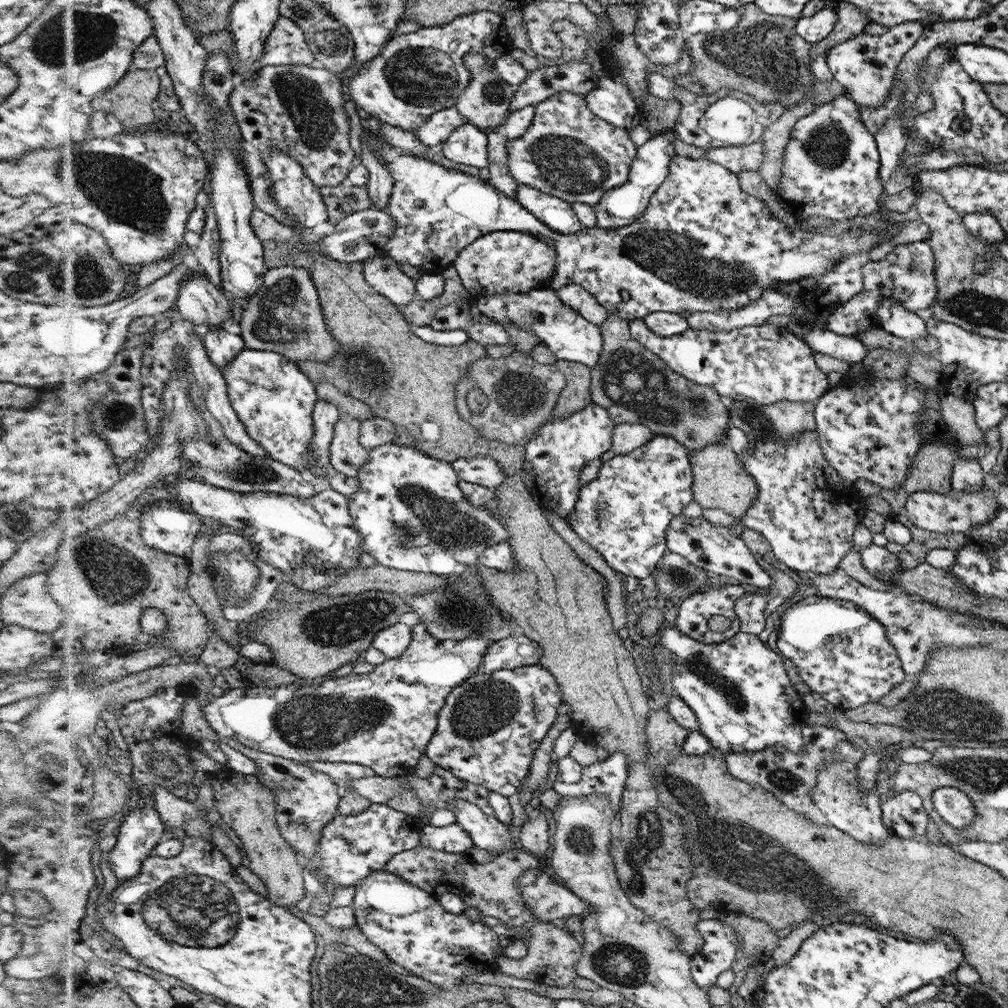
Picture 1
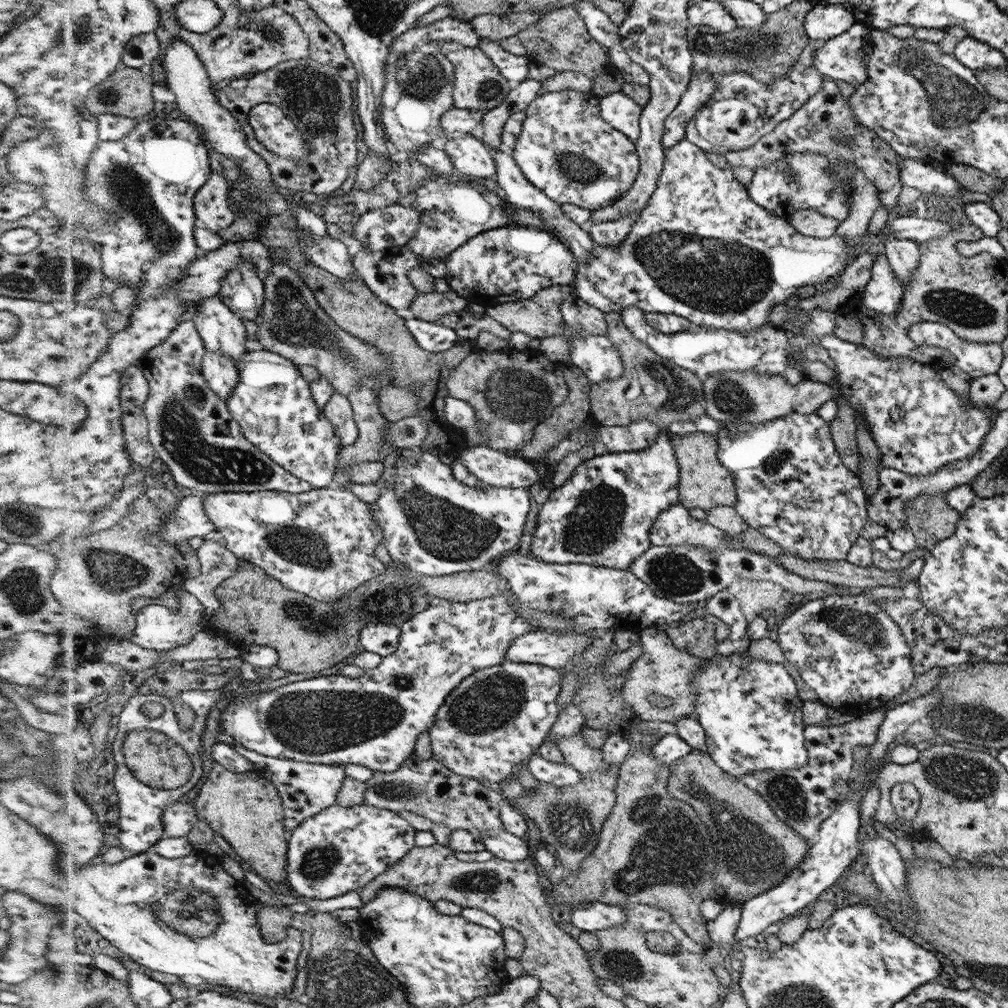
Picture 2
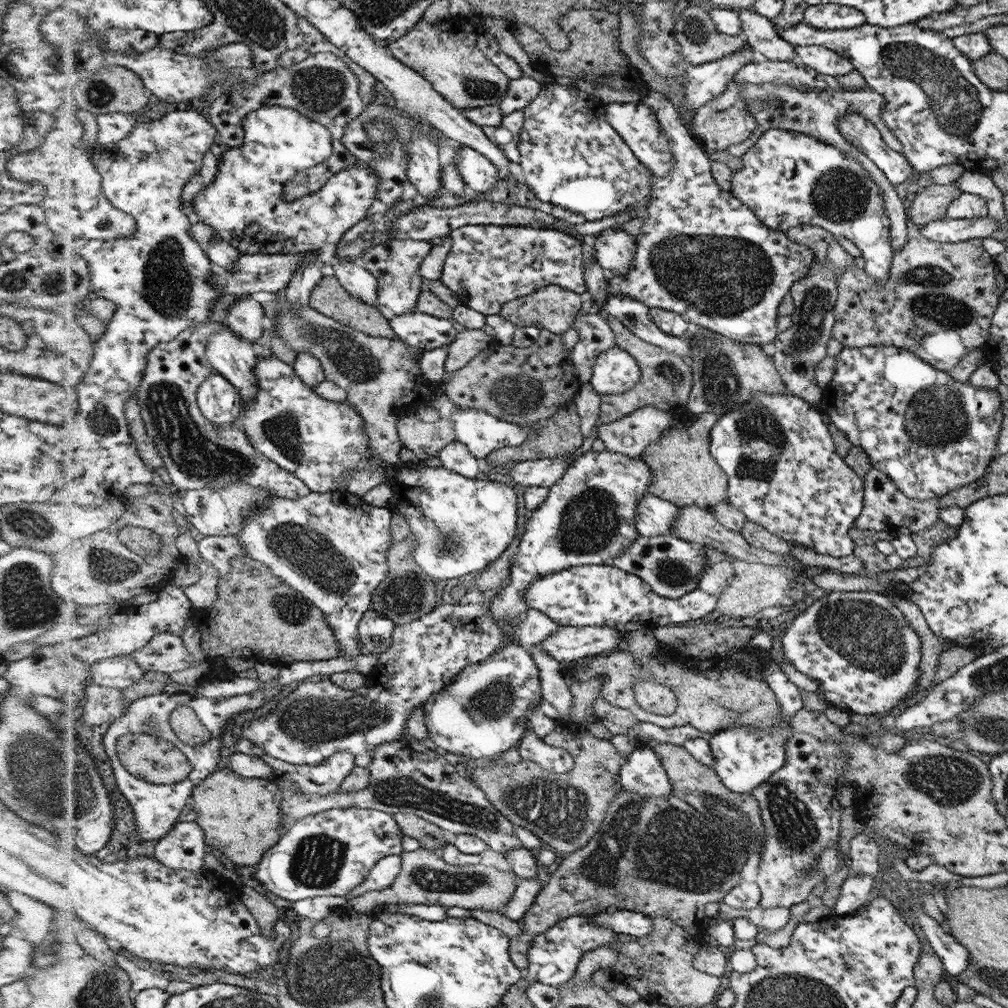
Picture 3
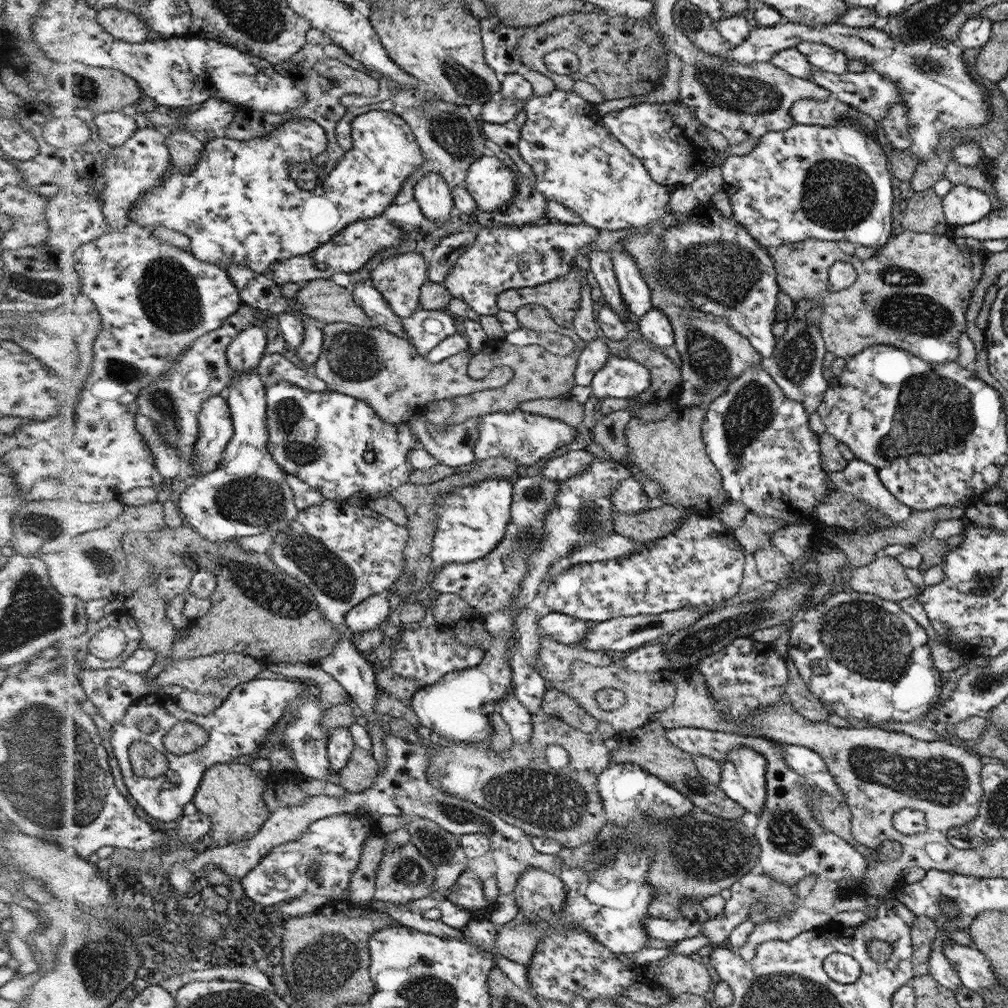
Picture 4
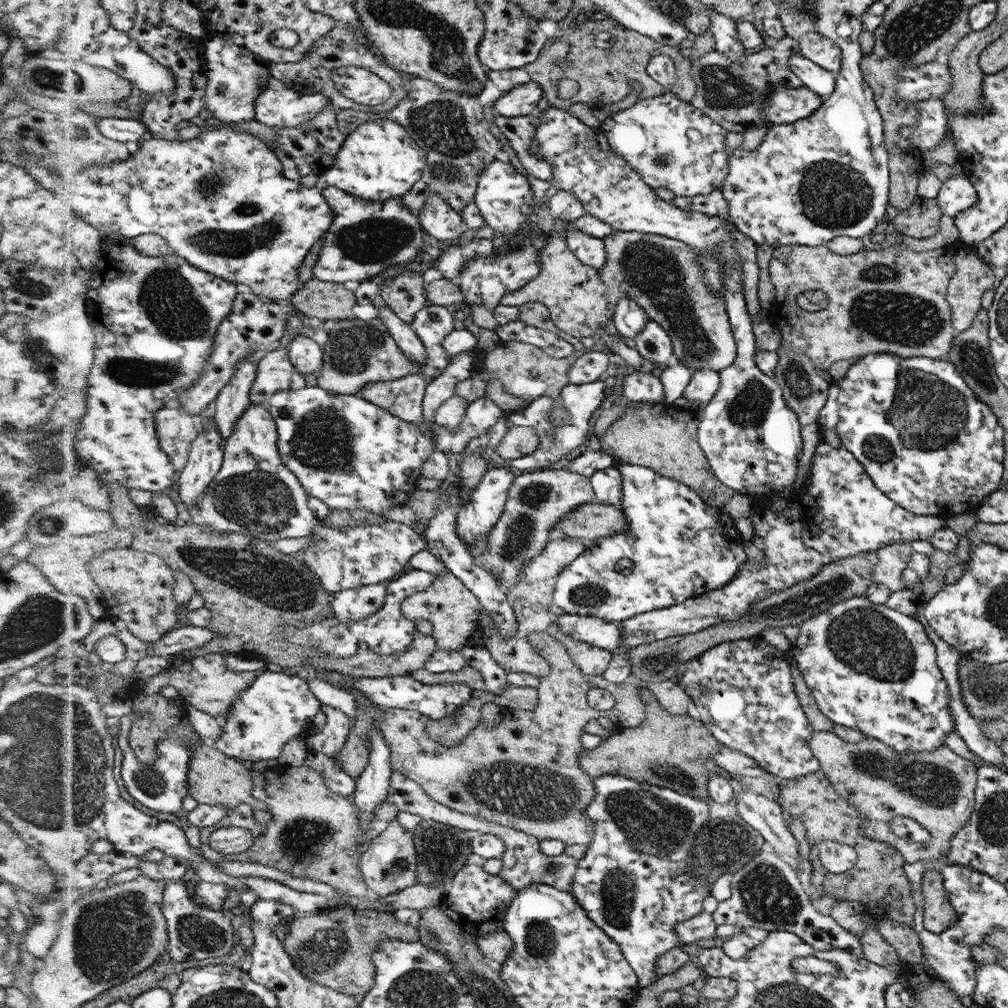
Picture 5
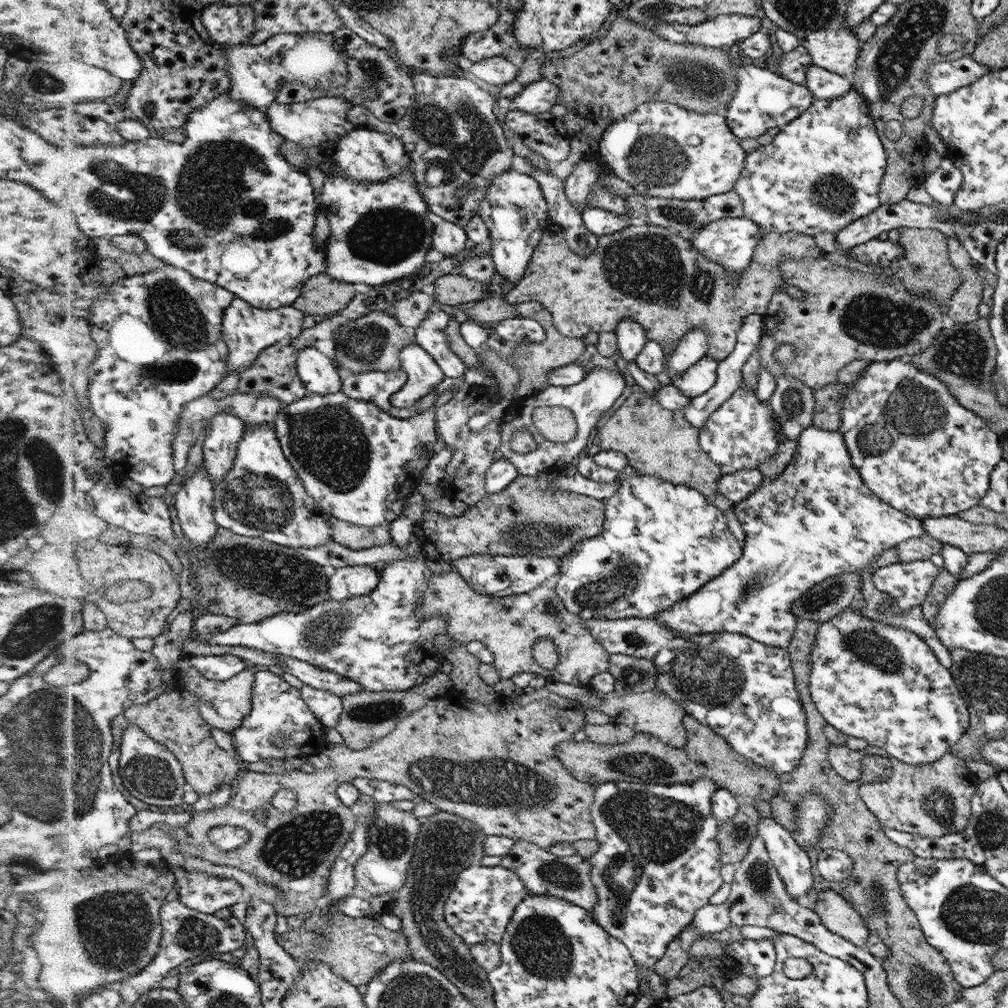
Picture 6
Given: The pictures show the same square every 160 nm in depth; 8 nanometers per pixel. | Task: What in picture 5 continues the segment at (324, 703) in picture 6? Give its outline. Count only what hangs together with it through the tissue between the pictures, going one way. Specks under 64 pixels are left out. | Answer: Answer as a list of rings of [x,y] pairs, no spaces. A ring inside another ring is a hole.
[[[324,704],[323,707],[320,707],[320,710],[326,715],[326,724],[324,724],[320,733],[315,733],[307,738],[309,750],[330,757],[341,754],[352,722],[345,712],[330,704]]]

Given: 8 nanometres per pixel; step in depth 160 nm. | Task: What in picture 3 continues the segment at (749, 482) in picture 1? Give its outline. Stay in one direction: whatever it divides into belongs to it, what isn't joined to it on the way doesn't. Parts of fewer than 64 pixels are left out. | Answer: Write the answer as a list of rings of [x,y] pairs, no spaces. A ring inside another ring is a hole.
[[[715,413],[698,415],[687,427],[668,427],[661,432],[660,438],[649,444],[639,455],[654,472],[650,492],[662,500],[671,501],[678,507],[693,506],[711,510],[720,502],[727,501],[727,473],[725,473],[710,454],[710,431],[718,423]]]

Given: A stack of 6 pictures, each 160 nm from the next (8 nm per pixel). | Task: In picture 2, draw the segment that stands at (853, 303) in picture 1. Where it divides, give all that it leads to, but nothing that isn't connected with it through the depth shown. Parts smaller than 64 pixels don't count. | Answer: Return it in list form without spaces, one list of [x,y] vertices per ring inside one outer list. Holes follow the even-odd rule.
[[[894,237],[883,244],[888,264],[891,265],[892,272],[894,272],[895,278],[898,278],[901,285],[912,280],[912,274],[920,264],[919,245],[915,240]]]

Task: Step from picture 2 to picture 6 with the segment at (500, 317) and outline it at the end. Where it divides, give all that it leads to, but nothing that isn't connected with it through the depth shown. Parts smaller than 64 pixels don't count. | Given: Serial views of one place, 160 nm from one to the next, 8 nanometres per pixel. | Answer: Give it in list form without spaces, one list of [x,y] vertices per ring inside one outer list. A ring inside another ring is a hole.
[[[633,223],[624,230],[599,237],[595,253],[587,257],[578,256],[567,243],[565,232],[557,228],[548,228],[534,249],[532,259],[524,277],[507,293],[506,302],[520,304],[536,301],[544,309],[551,312],[554,326],[565,337],[583,338],[588,332],[610,332],[619,322],[631,316],[643,325],[647,338],[676,347],[682,342],[688,331],[704,329],[709,334],[709,345],[705,355],[723,361],[735,350],[738,334],[743,320],[748,315],[764,315],[773,296],[777,292],[785,292],[798,302],[804,302],[806,292],[796,286],[784,285],[780,274],[780,264],[785,256],[795,256],[795,260],[810,260],[825,255],[825,252],[814,241],[813,236],[792,231],[766,237],[758,244],[751,266],[746,268],[738,280],[728,278],[715,261],[709,261],[690,240],[671,229],[658,225]]]

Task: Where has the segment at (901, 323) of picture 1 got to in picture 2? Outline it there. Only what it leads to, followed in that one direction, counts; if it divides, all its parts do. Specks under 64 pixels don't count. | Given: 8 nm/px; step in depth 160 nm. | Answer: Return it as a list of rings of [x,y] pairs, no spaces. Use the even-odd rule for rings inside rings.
[[[878,253],[873,262],[872,277],[861,295],[861,302],[882,315],[898,315],[903,302],[903,285],[895,278],[884,253]]]

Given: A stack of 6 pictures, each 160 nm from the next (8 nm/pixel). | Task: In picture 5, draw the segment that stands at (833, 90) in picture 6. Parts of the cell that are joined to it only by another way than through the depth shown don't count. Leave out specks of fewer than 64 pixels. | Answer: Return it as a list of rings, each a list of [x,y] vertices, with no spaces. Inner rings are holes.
[[[801,54],[790,58],[789,67],[803,82],[804,87],[822,97],[827,97],[835,89],[835,76],[830,71],[825,71],[821,66],[804,58]]]

